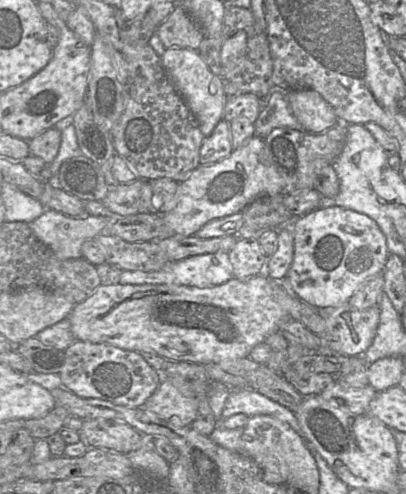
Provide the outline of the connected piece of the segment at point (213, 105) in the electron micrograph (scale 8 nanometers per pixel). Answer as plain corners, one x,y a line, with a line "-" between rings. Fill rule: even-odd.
169,48
161,56
161,62
174,89
198,121
201,132
205,137
209,136
223,119
224,106
228,97
221,80
210,71
198,50

